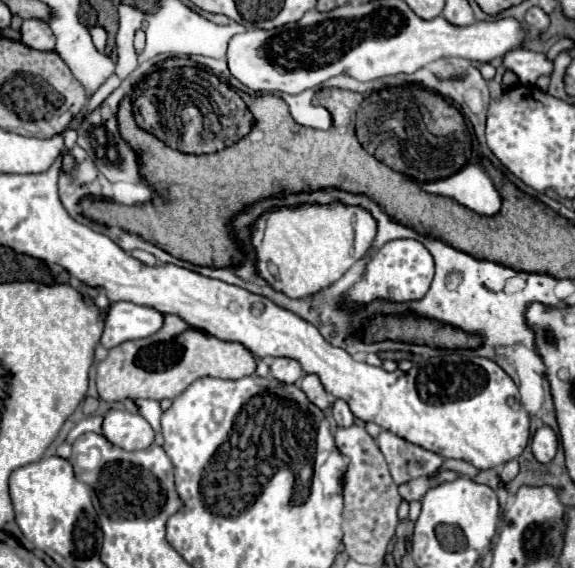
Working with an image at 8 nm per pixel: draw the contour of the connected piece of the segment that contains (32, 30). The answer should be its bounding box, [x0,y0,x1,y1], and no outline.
[21,19,55,51]

